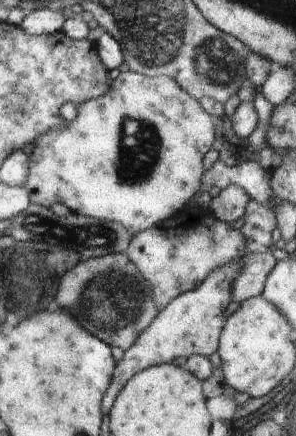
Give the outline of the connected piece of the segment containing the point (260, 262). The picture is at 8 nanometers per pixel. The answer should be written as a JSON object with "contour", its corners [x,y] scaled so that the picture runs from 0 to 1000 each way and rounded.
{"contour":[[[916,576],[831,583],[780,658],[787,690],[814,697],[824,688],[875,679],[889,670],[895,640],[932,601]]]}

